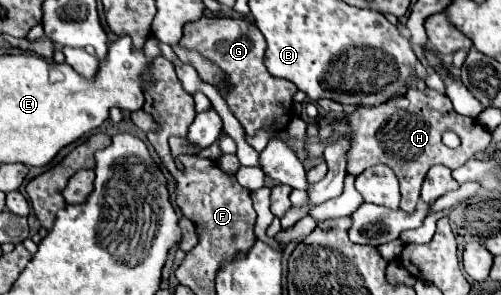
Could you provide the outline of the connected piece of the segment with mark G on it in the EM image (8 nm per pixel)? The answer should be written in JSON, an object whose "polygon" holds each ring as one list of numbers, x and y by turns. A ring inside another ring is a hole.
{"polygon":[[203,16,197,22,189,22,183,28,183,38,179,40,187,50,201,50,209,62,221,68,225,74,225,82,229,82,229,94,223,90,219,94,227,102,233,116,241,122,247,136,257,134,257,130,273,130,281,132,287,128,291,120,291,106,297,88,293,82,285,78,273,78,269,70,265,70,263,54,265,54,265,36,259,32,255,24,245,18,219,18,219,16]]}

